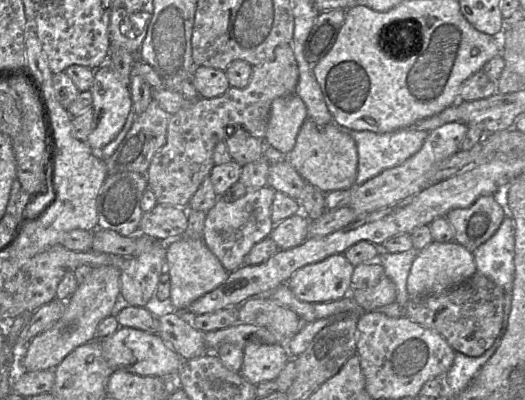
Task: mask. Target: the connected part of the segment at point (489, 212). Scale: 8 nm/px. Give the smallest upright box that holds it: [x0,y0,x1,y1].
[446,195,508,252]

